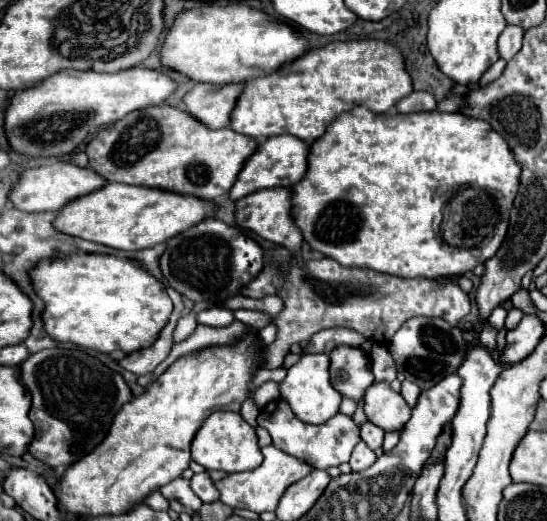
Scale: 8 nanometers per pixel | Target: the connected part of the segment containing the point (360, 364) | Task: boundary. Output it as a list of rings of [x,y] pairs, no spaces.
[[[339,345],[331,351],[331,385],[343,397],[361,401],[367,387],[373,383],[373,373],[367,355],[359,347]]]

